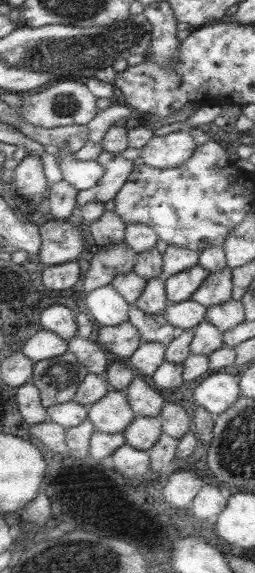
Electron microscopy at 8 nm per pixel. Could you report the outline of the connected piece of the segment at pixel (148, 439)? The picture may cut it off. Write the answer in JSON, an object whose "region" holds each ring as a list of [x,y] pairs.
{"region":[[[135,416],[123,430],[125,443],[137,450],[150,449],[163,434],[161,424],[155,417]]]}

